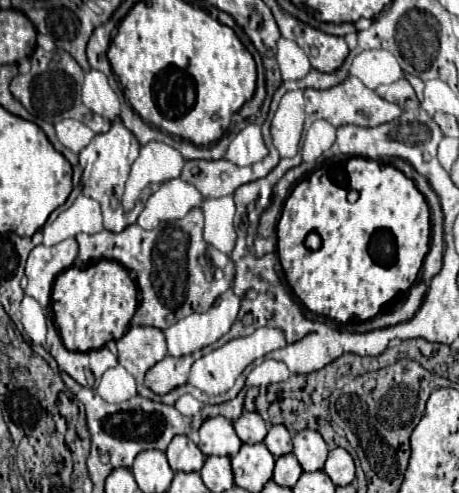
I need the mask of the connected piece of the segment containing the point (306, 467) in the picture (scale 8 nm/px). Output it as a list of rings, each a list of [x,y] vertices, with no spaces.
[[[305,429],[293,437],[293,455],[297,457],[303,471],[321,471],[323,463],[327,461],[327,445],[323,437],[313,431]]]

